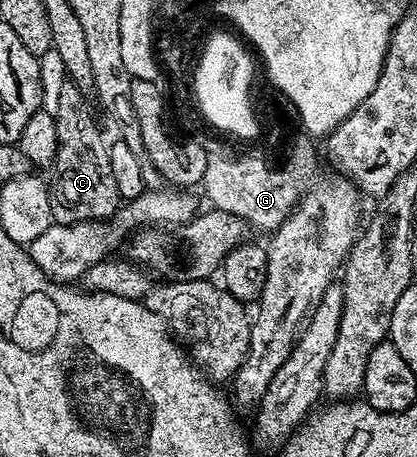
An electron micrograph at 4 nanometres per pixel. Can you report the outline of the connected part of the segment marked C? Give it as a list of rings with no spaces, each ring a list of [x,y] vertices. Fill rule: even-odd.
[[[73,81],[63,84],[59,95],[59,108],[55,115],[55,128],[59,132],[57,160],[51,170],[57,175],[51,178],[53,221],[56,224],[79,224],[108,220],[117,213],[123,199],[115,188],[115,175],[111,173],[109,146],[85,103],[87,94]]]

